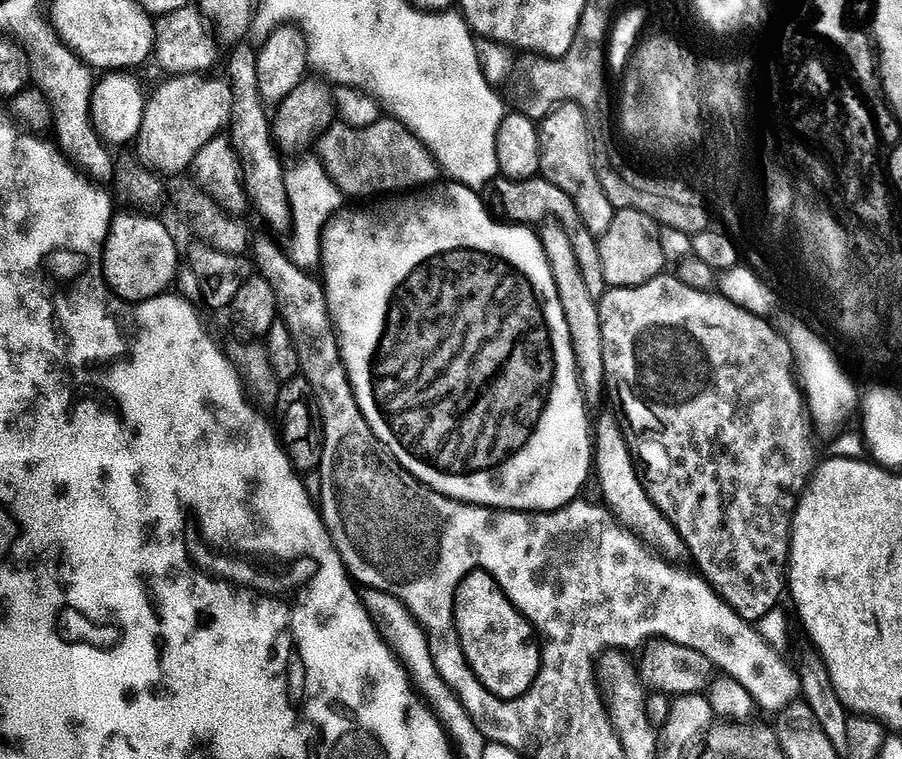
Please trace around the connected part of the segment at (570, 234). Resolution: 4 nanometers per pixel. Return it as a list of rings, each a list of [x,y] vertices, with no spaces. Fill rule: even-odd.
[[[539,176],[530,180],[521,181],[499,181],[498,192],[502,200],[505,216],[511,223],[523,224],[525,226],[536,226],[548,219],[555,220],[563,225],[566,238],[570,241],[570,247],[574,249],[574,256],[578,260],[582,280],[585,283],[589,299],[598,304],[608,287],[602,274],[600,247],[597,239],[589,232],[589,228],[581,220],[577,207],[565,191],[550,183],[545,177]]]

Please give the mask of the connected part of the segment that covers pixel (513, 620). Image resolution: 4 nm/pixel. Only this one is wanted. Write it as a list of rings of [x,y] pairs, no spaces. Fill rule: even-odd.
[[[477,574],[455,589],[457,606],[454,613],[456,632],[460,635],[460,648],[468,659],[474,675],[489,692],[493,701],[502,696],[516,696],[522,692],[538,670],[538,648],[534,626],[524,624],[514,610],[504,602],[492,580]]]

